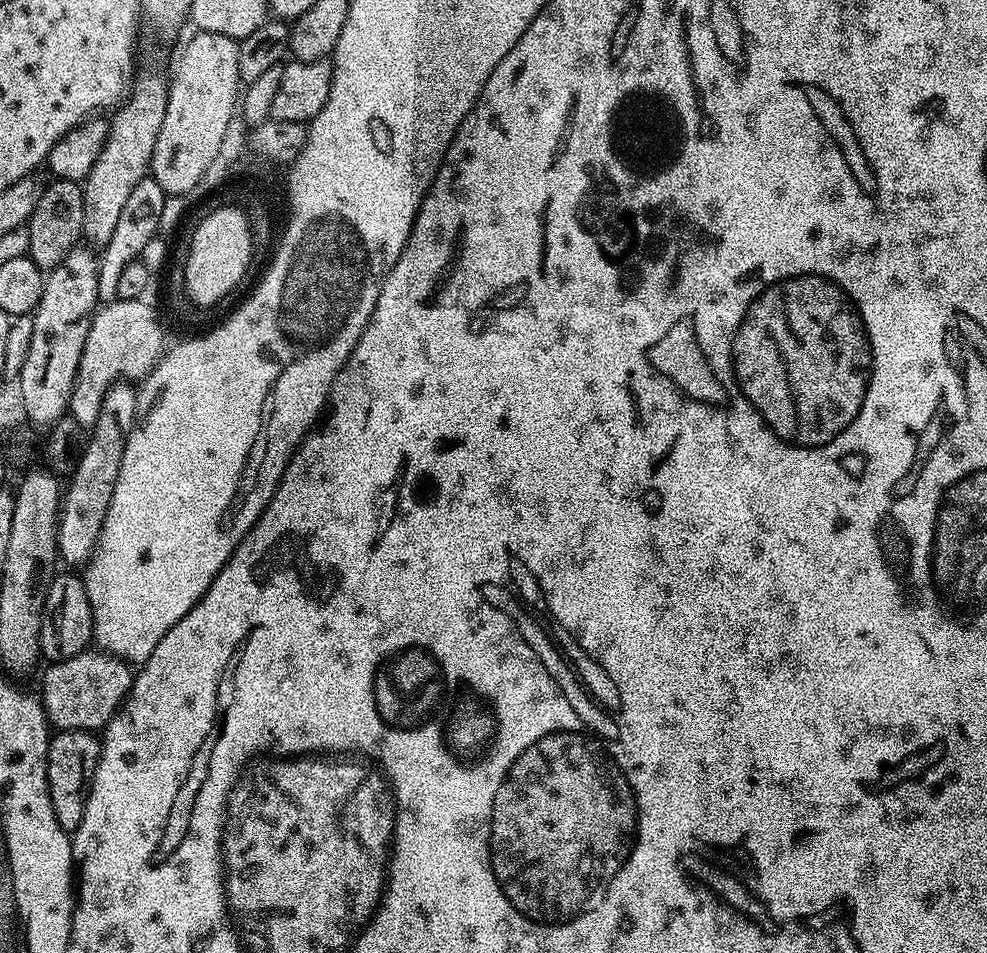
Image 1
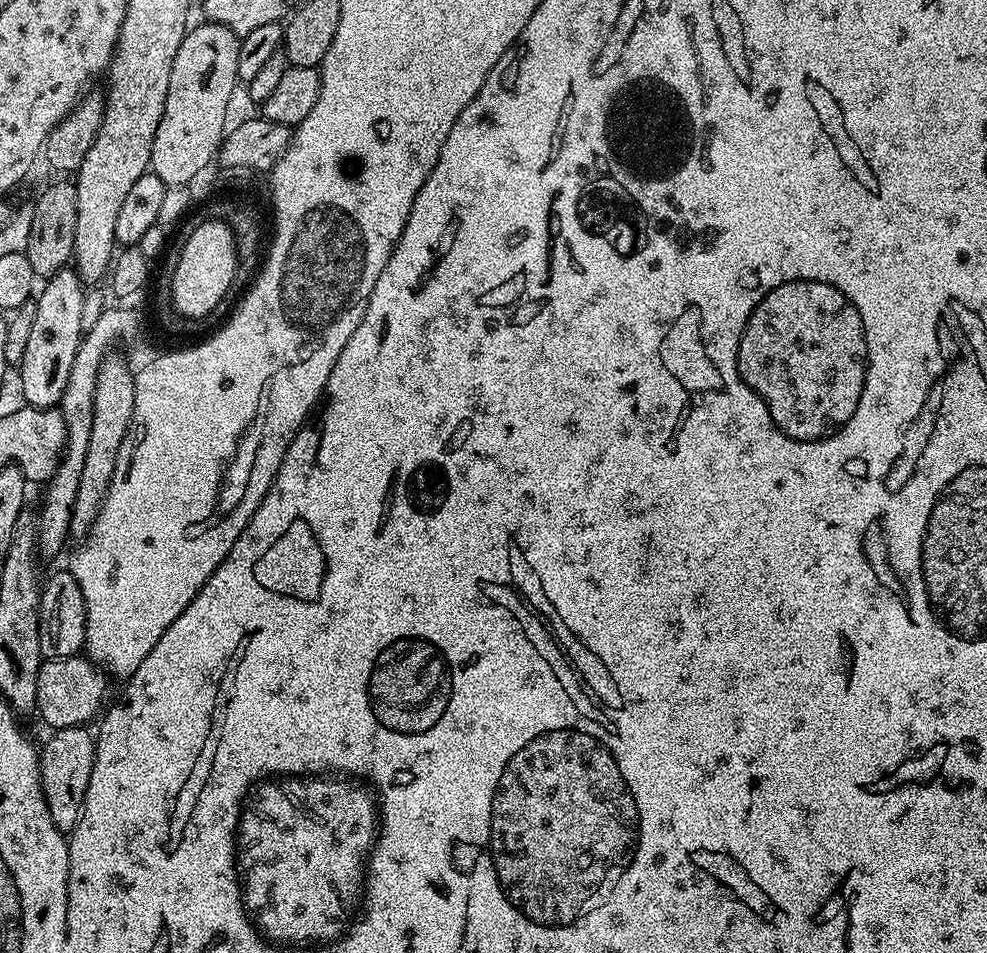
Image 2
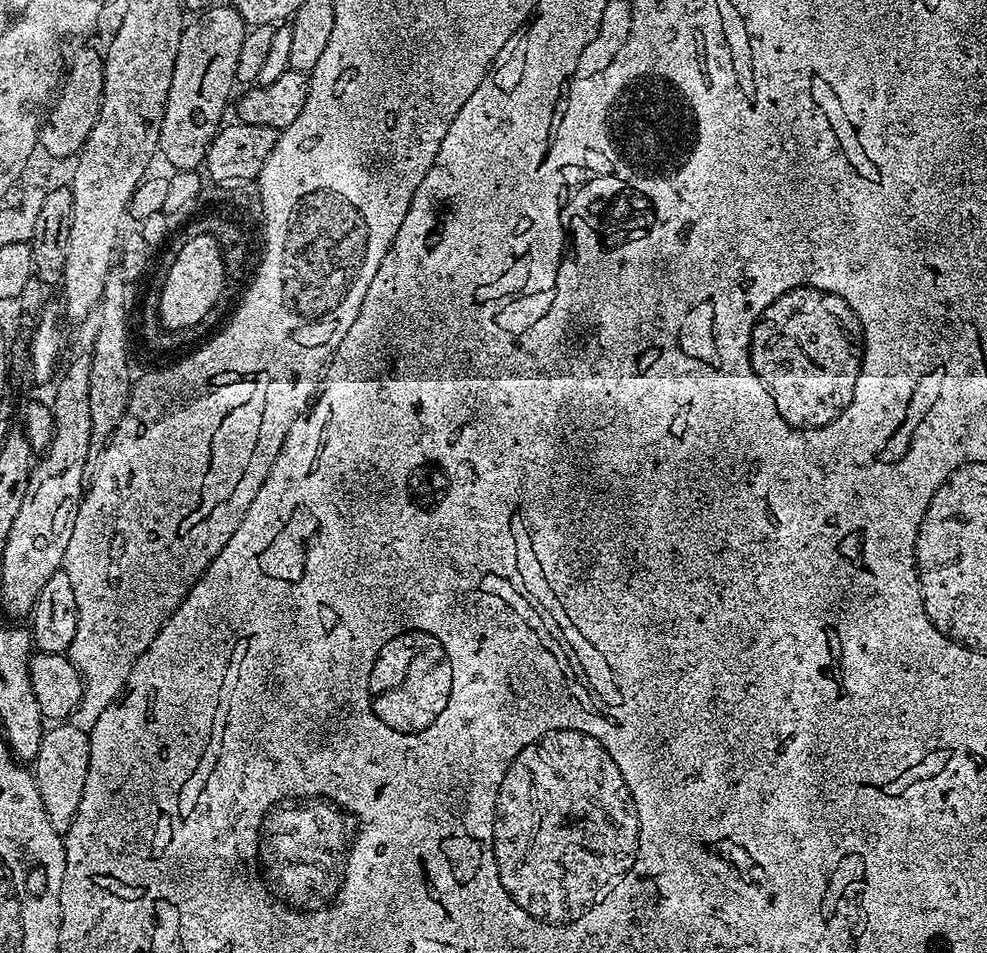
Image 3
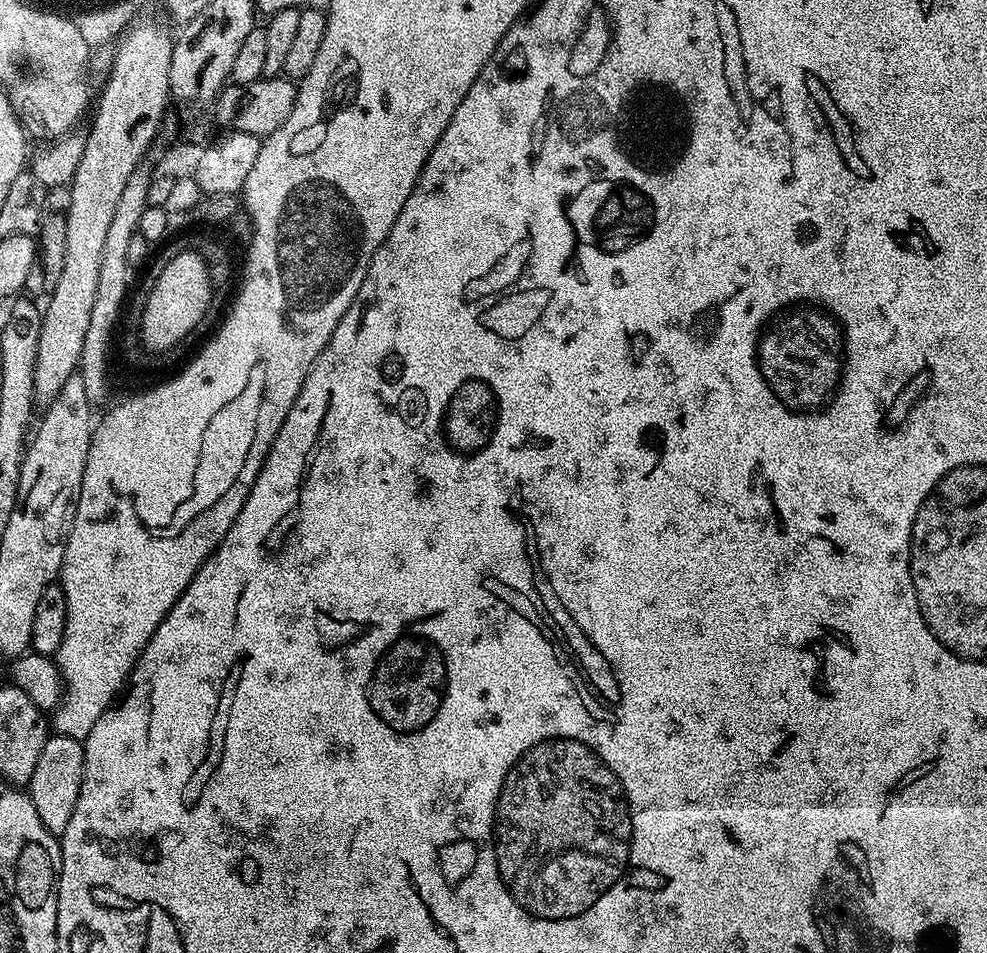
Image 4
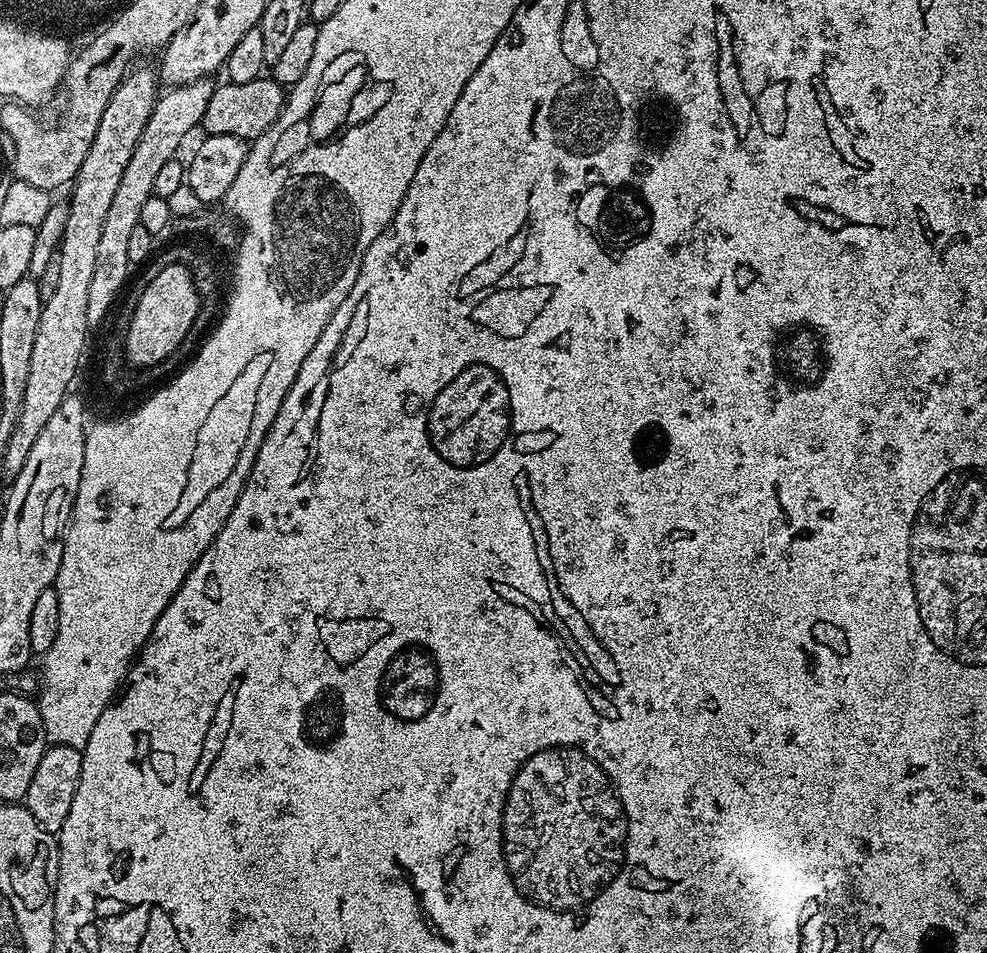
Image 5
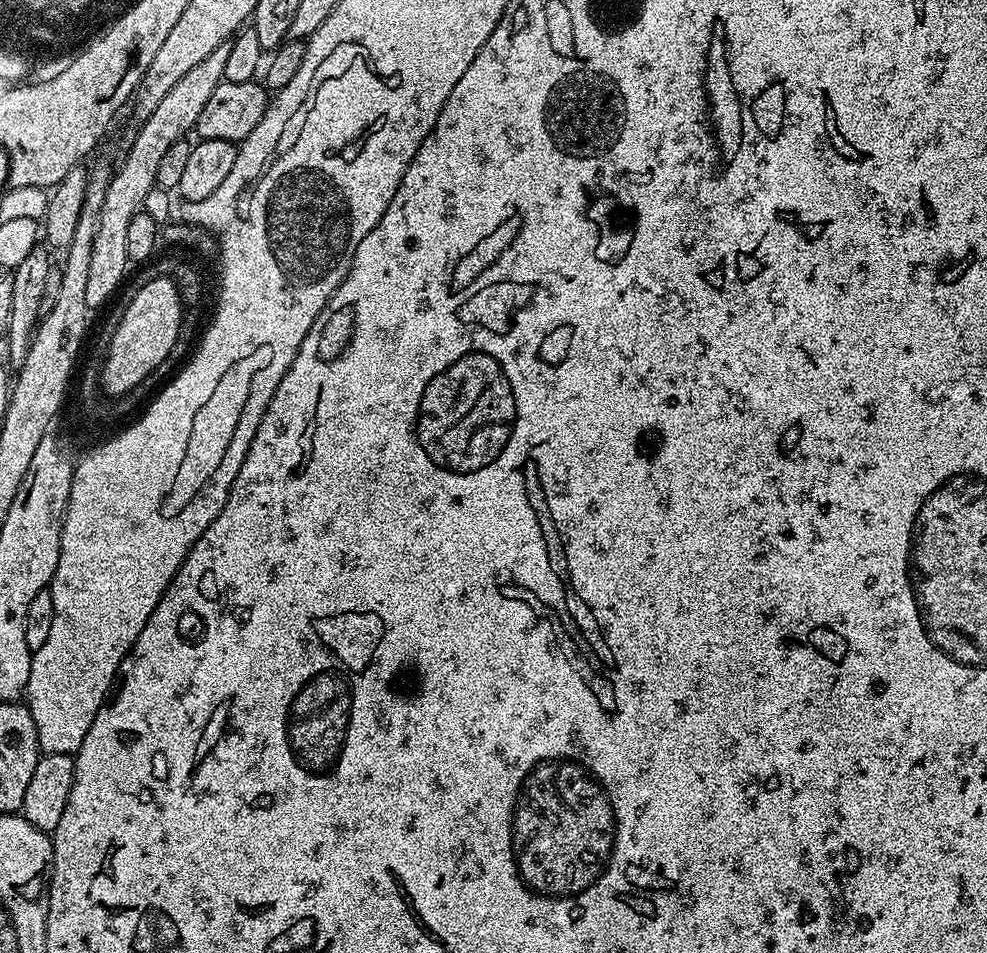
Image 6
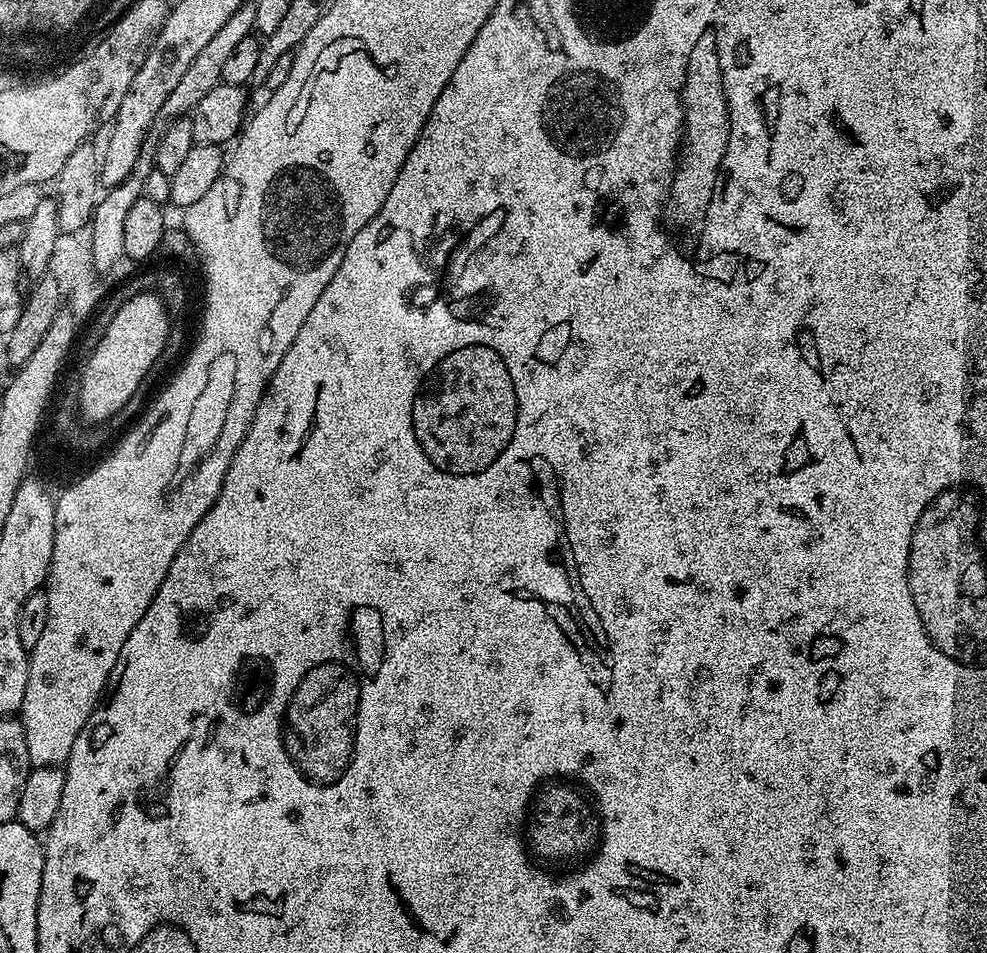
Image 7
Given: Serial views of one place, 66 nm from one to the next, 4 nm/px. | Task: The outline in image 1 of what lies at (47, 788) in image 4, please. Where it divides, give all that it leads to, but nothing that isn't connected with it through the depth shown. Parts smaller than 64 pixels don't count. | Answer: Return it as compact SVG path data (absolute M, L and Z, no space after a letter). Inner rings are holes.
M82 730L57 731L48 742L48 789L50 802L54 806L54 814L65 832L75 833L82 822L88 791L94 778L94 770L100 761L102 740L96 732Z

